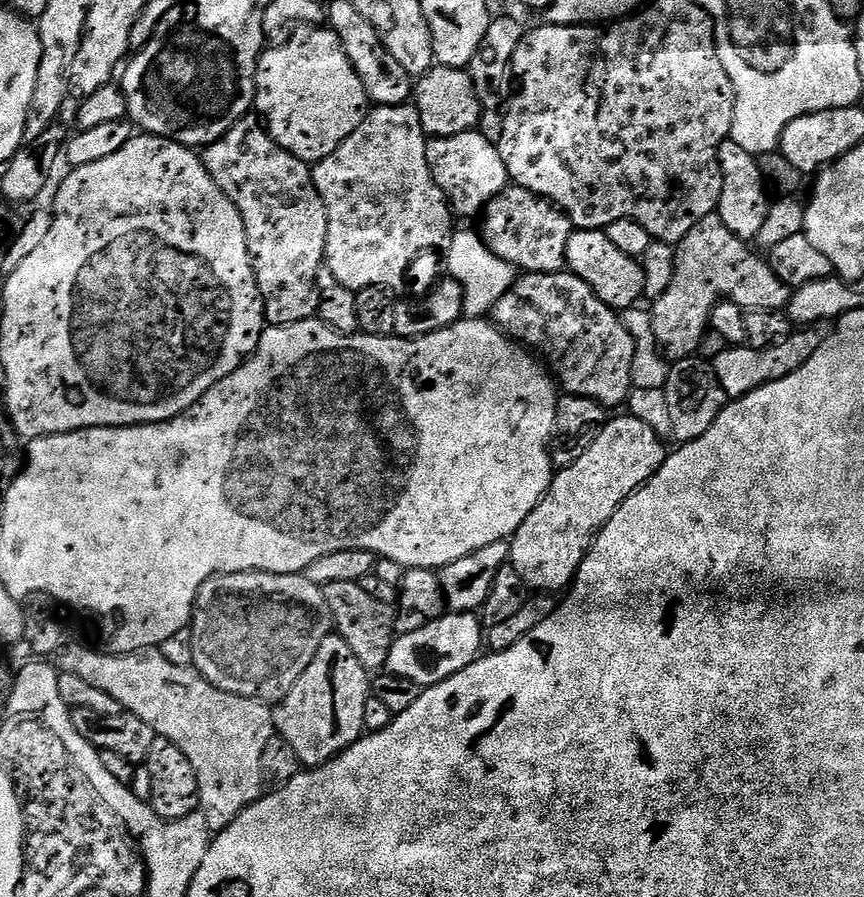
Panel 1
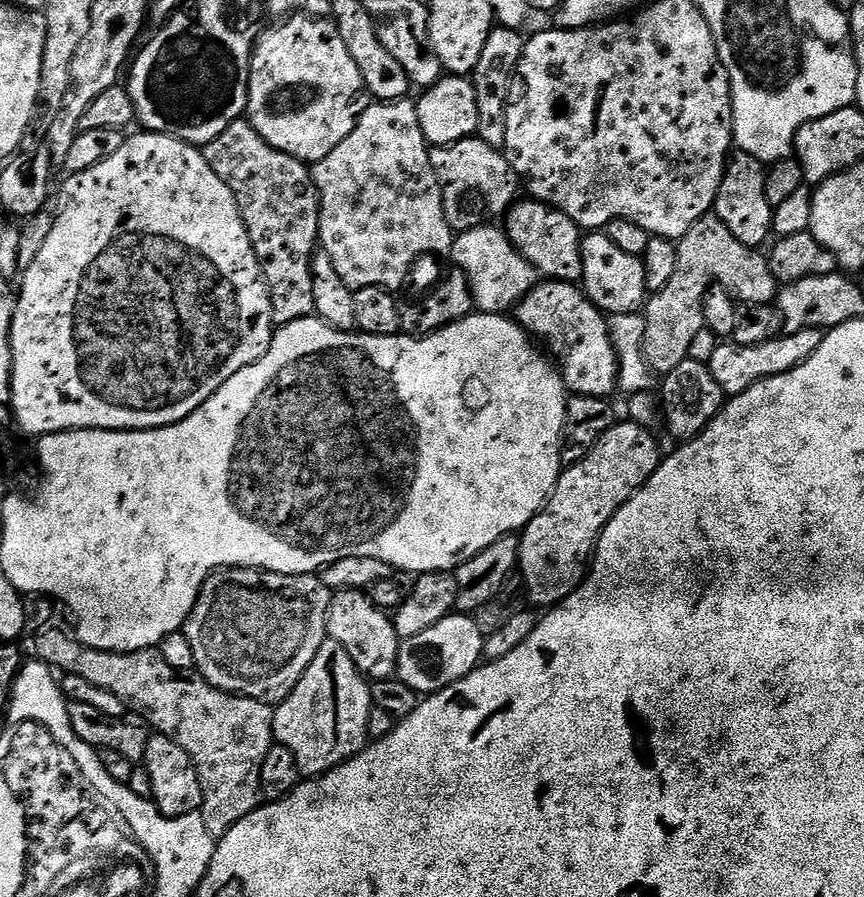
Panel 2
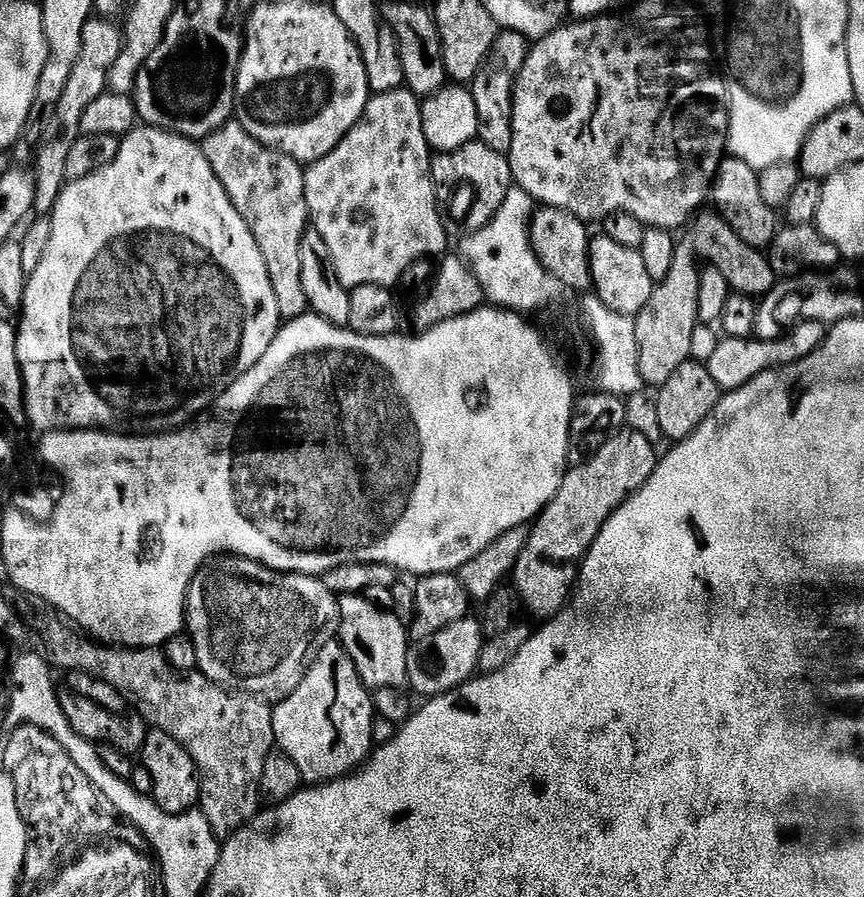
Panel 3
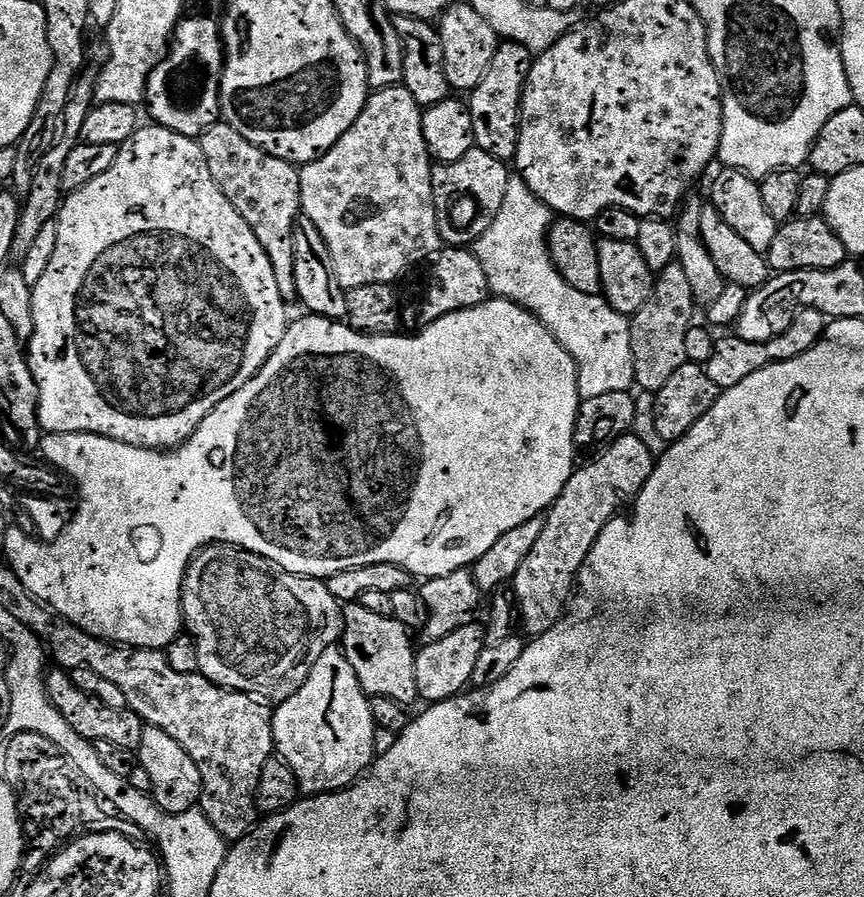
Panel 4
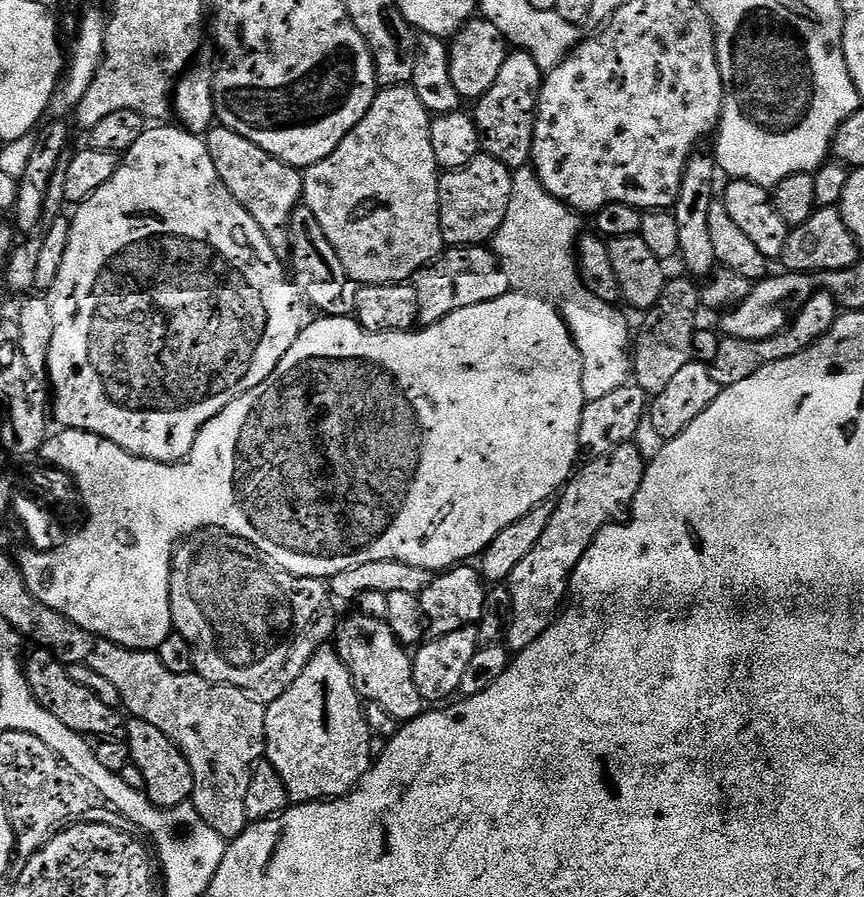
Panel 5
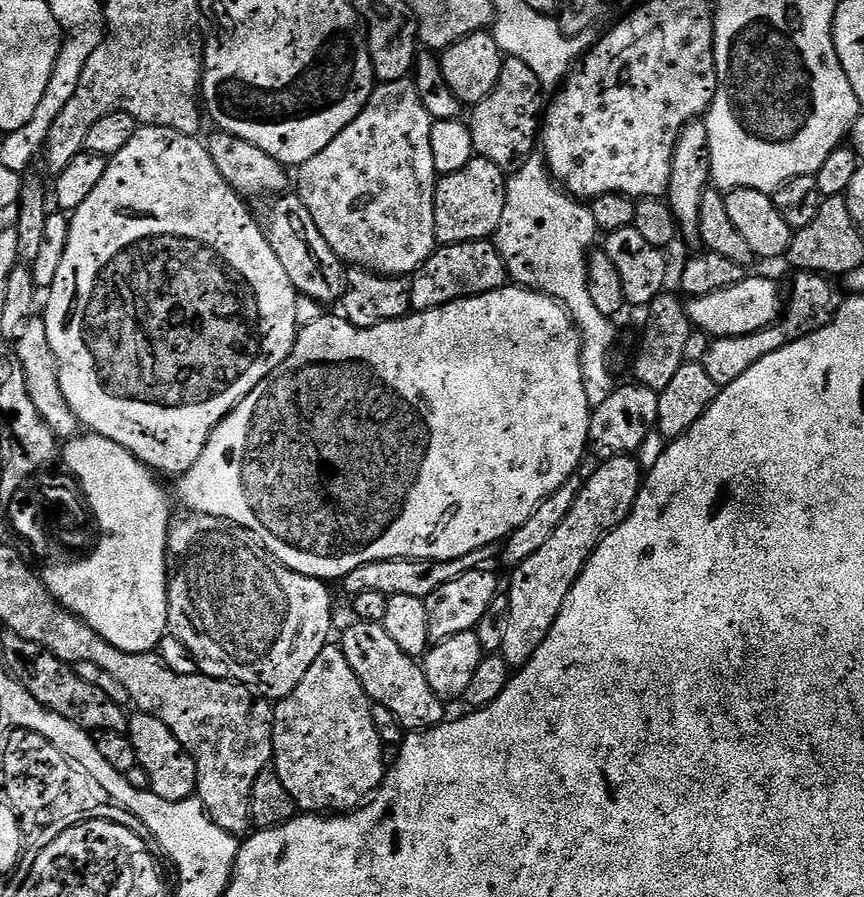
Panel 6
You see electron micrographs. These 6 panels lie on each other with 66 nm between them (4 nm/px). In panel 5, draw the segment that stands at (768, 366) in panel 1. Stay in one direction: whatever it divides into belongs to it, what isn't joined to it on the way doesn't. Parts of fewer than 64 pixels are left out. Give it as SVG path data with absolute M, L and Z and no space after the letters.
M817 290L797 312L795 320L777 336L771 336L765 340L721 339L717 357L710 363L714 382L718 382L721 389L729 388L738 382L743 382L745 378L750 378L750 374L758 374L762 366L770 366L782 358L790 358L806 350L811 344L817 344L832 329L836 324L837 315L838 305L833 296L829 292Z

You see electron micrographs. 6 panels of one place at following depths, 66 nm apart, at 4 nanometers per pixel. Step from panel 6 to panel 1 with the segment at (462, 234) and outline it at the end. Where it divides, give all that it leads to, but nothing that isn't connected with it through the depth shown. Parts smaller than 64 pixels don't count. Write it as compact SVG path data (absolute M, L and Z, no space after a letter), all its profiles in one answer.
M479 130L431 137L426 146L426 162L434 182L448 200L448 207L457 217L479 217L485 206L510 184L499 147L491 144Z

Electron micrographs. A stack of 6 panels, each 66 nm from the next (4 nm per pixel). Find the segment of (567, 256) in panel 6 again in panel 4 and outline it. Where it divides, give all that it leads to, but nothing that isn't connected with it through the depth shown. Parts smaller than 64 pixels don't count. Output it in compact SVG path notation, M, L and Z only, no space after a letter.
M519 178L509 179L506 198L502 198L502 210L498 218L494 218L490 230L486 230L486 234L482 234L482 238L478 238L474 245L476 257L482 262L482 268L486 270L491 295L501 300L512 300L515 304L521 304L526 311L532 312L548 325L548 329L556 335L561 346L574 358L583 399L598 398L598 394L629 391L636 382L634 350L630 346L632 321L618 310L614 310L603 295L582 294L582 290L574 290L574 286L566 282L566 278L552 261L552 254L548 249L548 230L553 223L552 209L546 207L529 190L528 184Z

